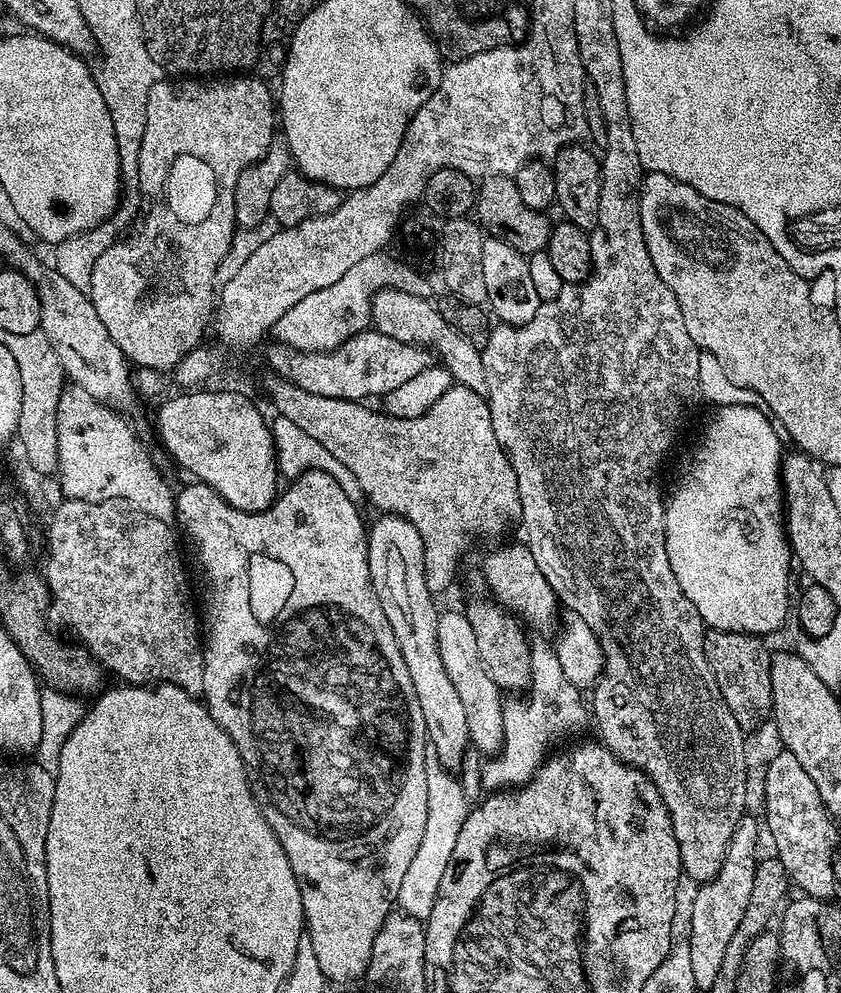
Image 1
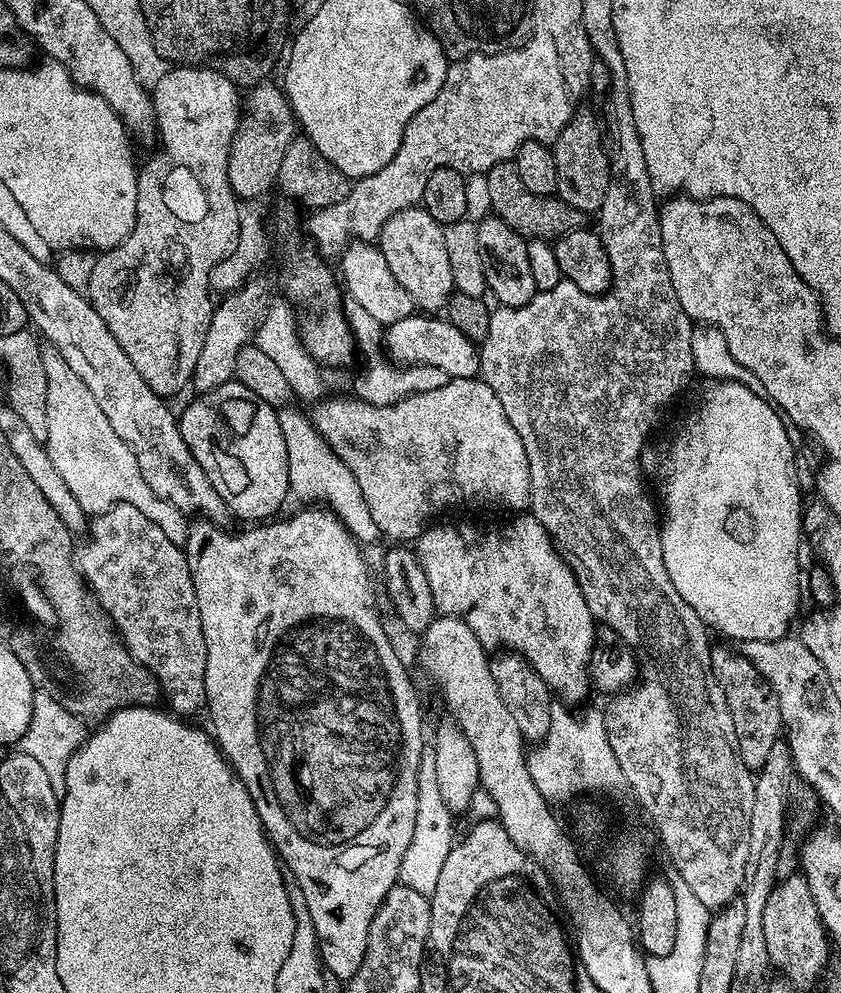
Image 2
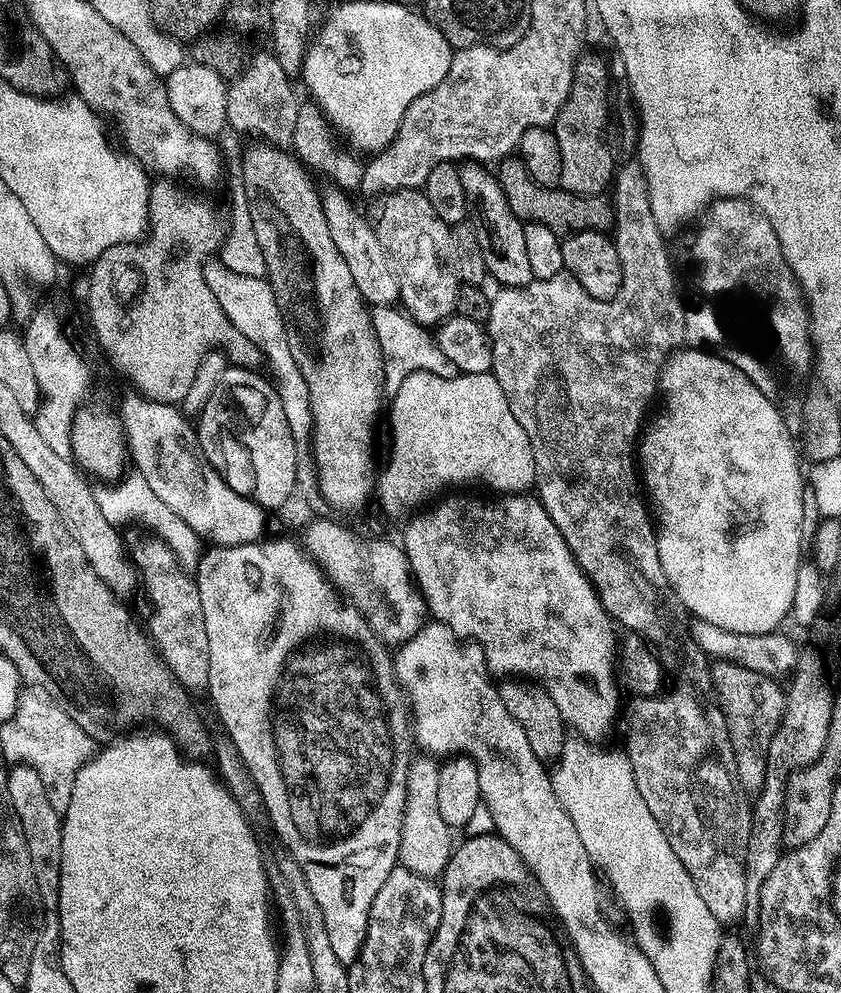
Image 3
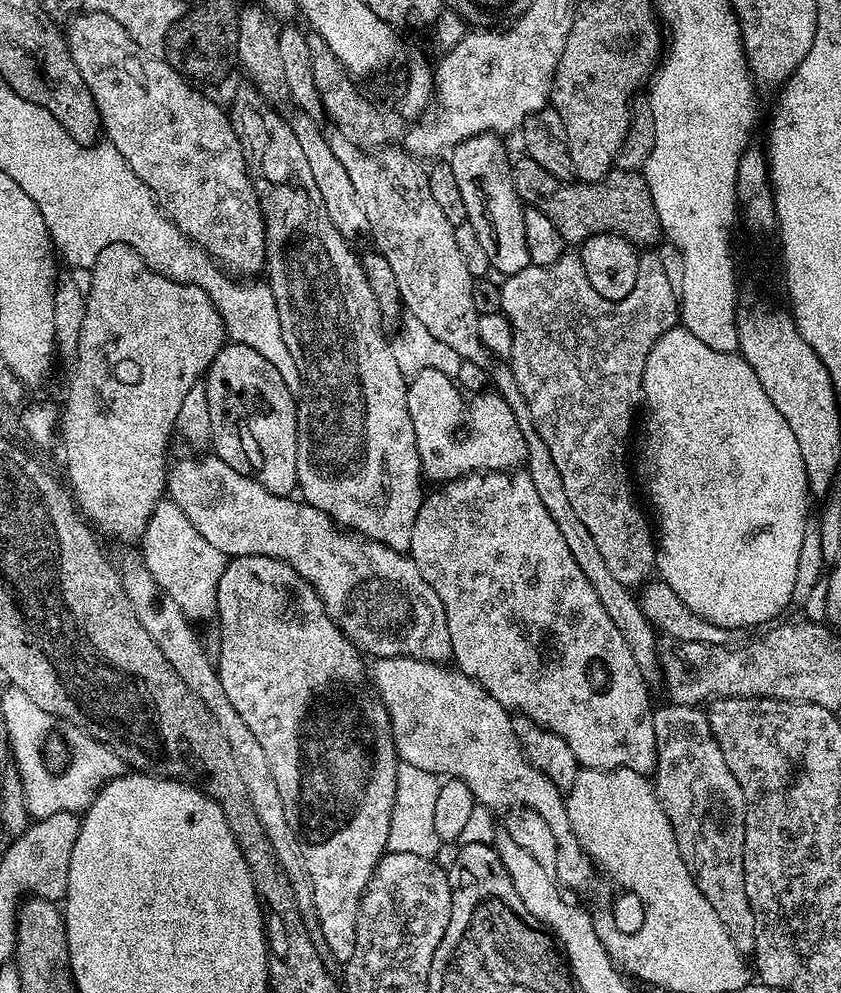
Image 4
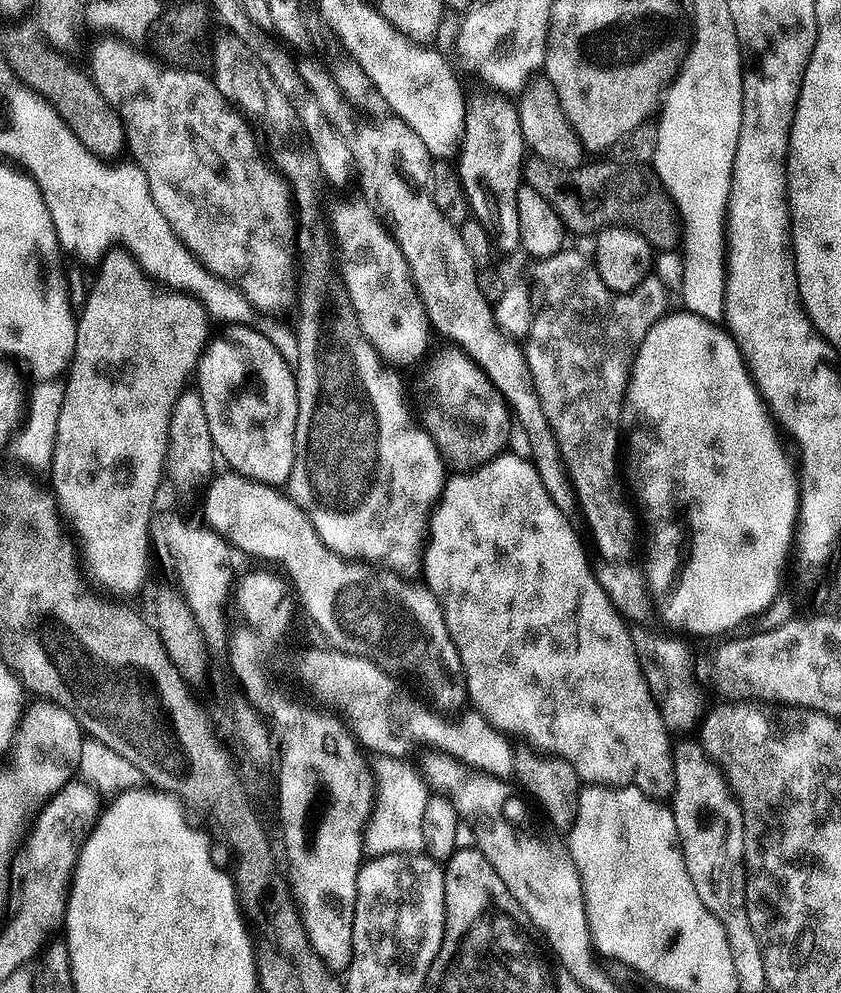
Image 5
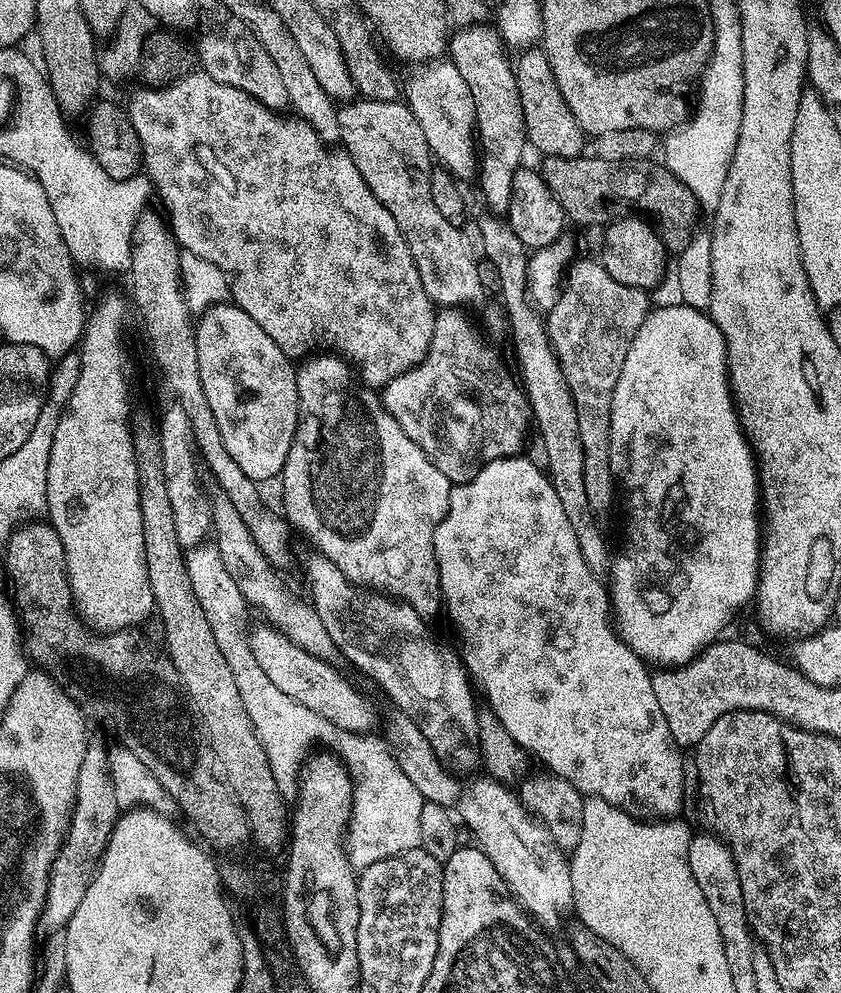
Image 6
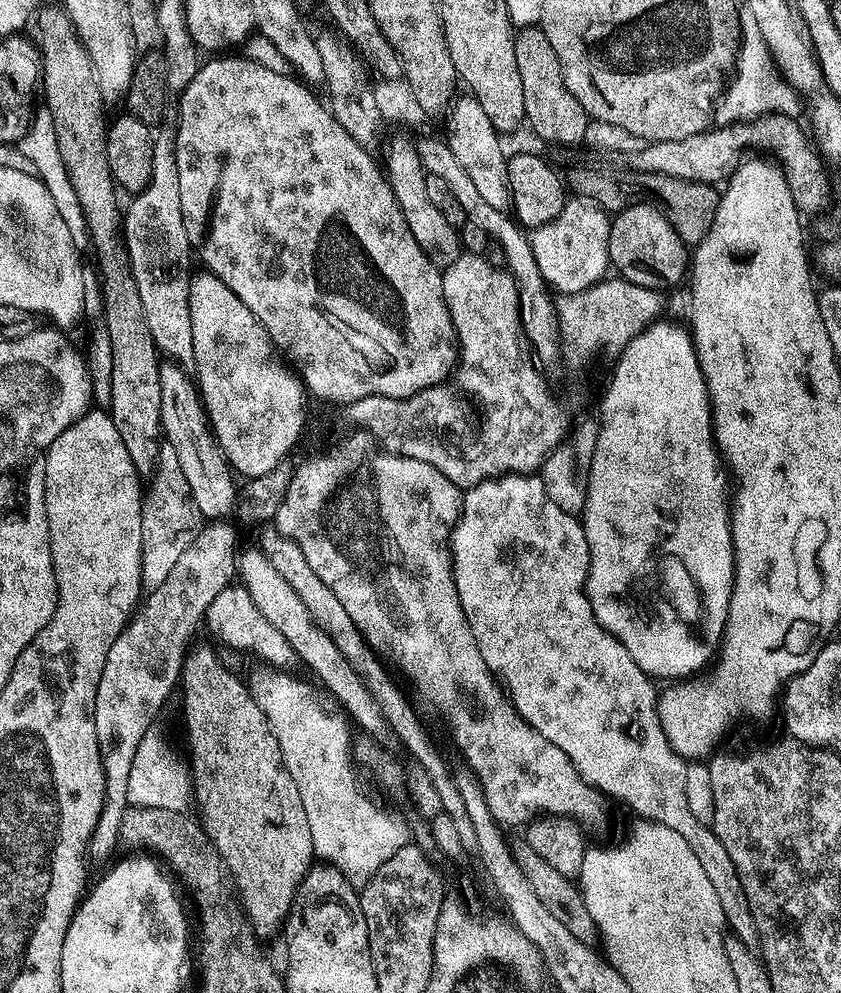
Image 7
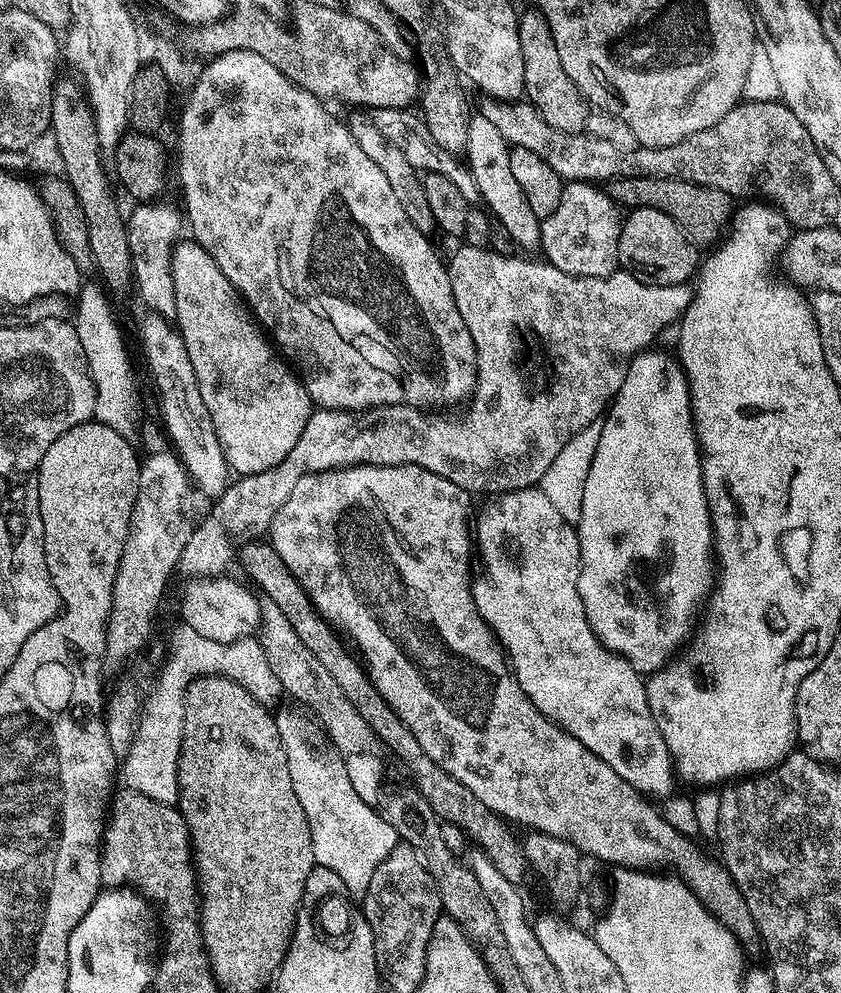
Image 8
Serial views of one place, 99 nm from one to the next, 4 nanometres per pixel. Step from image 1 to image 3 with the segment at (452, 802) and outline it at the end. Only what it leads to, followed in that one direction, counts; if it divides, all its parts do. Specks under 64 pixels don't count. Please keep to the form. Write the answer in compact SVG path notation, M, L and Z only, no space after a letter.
M427 754L417 755L410 762L406 778L406 810L402 818L402 842L398 846L399 867L419 876L436 878L443 873L454 851L453 829L442 822L438 810L438 774L440 764Z

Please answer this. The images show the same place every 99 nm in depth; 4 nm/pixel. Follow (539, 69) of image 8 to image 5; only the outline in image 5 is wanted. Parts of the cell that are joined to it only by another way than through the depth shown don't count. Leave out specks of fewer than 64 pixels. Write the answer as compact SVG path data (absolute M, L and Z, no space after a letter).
M532 76L519 93L516 109L522 126L524 147L535 159L545 160L559 168L577 168L585 163L584 143L578 138L574 126L570 126L566 110L562 110L562 102L558 102L558 93L547 76Z

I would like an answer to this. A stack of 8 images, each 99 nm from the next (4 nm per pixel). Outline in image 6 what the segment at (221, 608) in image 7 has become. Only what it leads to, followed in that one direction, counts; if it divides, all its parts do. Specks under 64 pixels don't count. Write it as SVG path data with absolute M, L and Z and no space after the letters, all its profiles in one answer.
M260 622L253 632L247 633L248 649L254 654L254 662L262 666L262 674L282 690L282 694L290 694L294 702L302 702L302 706L314 710L314 714L322 714L330 722L334 722L339 728L347 732L367 733L374 720L374 710L366 710L369 699L363 697L347 680L345 673L340 671L334 674L335 665L327 660L316 662L316 658L310 658L302 646L294 646L286 634L273 628L267 622Z

